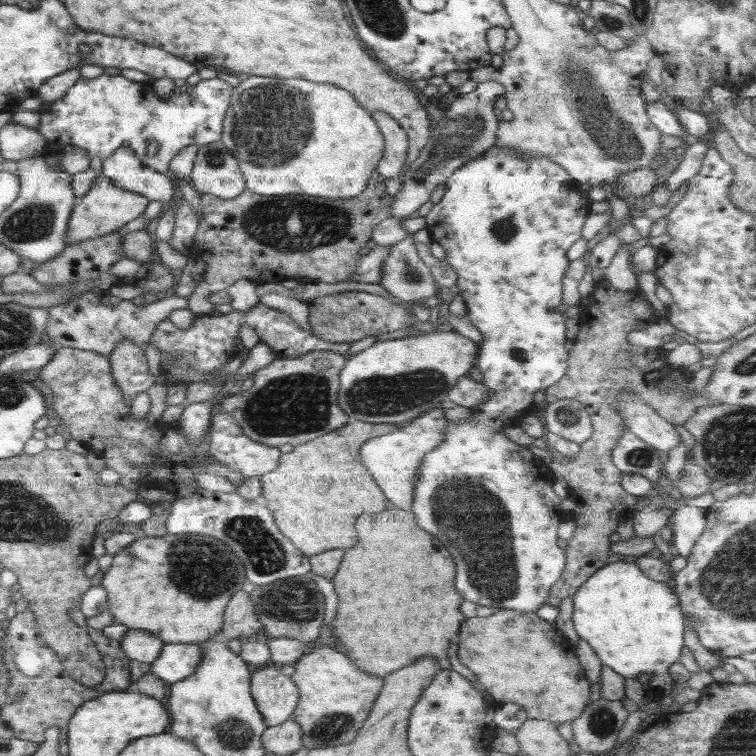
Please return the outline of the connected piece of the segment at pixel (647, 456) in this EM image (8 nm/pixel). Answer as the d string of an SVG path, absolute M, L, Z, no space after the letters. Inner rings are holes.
M629 430L620 436L612 450L611 461L622 473L640 474L653 482L662 478L664 472L661 453Z

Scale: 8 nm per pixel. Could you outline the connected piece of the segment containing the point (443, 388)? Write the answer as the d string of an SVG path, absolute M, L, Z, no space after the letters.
M429 330L424 335L376 341L372 346L353 354L339 374L337 403L350 418L370 424L405 424L440 407L448 391L460 377L468 374L477 362L479 346L459 332Z

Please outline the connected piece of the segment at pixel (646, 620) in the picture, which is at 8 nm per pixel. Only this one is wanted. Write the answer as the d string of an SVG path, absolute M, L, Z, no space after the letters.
M614 562L597 570L573 594L573 628L584 638L603 665L625 678L634 678L642 672L651 673L650 686L656 688L656 698L671 694L676 683L670 677L669 666L678 662L684 648L683 615L679 598L663 582L648 578L647 574L633 562Z

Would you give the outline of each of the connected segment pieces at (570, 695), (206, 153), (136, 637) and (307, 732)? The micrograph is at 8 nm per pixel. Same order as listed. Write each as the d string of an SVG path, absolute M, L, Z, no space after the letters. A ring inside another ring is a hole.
M512 609L500 611L490 617L475 617L464 622L456 635L460 662L484 684L484 688L492 694L493 702L518 703L524 707L528 719L545 720L558 725L577 719L590 701L591 683L584 676L584 670L578 666L574 646L554 632L553 622L539 618L535 612L517 612Z
M220 141L199 146L187 179L196 192L213 194L224 200L236 198L247 189L236 158Z
M128 629L126 636L120 640L124 654L128 659L152 664L165 645L160 638L148 630Z
M314 646L312 651L299 658L290 677L300 693L290 718L301 726L304 748L334 748L353 742L383 687L382 678L362 672L344 653L326 646Z

